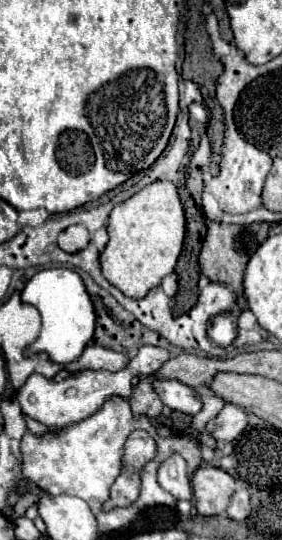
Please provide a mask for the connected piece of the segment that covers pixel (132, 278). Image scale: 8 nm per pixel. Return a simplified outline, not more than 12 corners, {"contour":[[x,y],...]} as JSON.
{"contour":[[171,181],[113,207],[105,279],[145,297],[173,273],[185,213]]}

